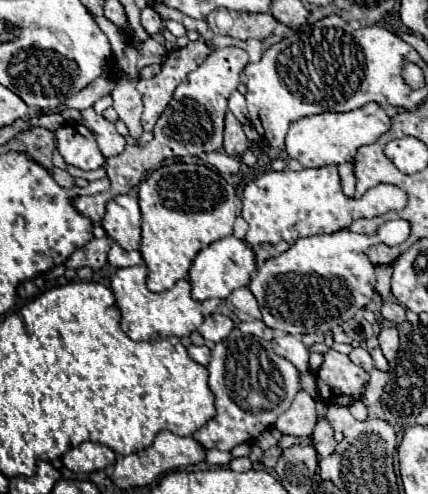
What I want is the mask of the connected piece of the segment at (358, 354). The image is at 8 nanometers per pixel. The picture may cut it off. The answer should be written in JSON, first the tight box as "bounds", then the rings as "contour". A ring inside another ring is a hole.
{"bounds":[349,348,373,372],"contour":[[[355,348],[351,354],[349,354],[351,362],[357,364],[359,368],[363,368],[365,372],[371,372],[373,370],[373,358],[369,356],[369,352],[365,348]]]}

